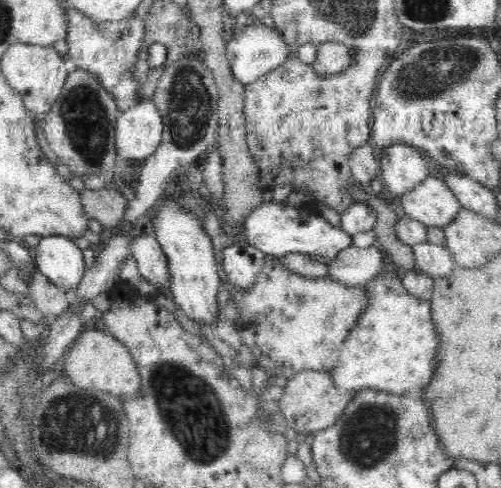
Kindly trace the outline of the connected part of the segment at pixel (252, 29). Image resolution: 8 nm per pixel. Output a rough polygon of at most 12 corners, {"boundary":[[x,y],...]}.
{"boundary":[[273,26],[234,27],[233,77],[252,84],[279,67],[289,46]]}

